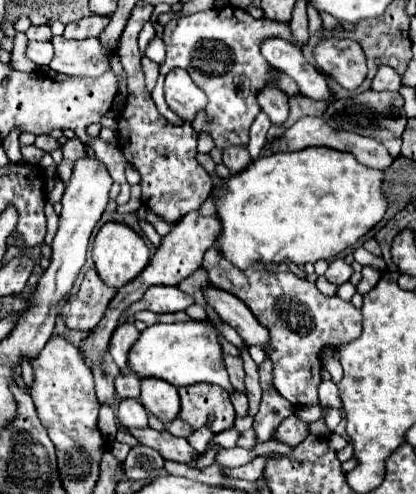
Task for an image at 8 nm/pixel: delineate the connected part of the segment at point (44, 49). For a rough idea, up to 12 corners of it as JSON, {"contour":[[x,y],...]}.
{"contour":[[29,41],[27,57],[47,67],[53,59],[51,41]]}

